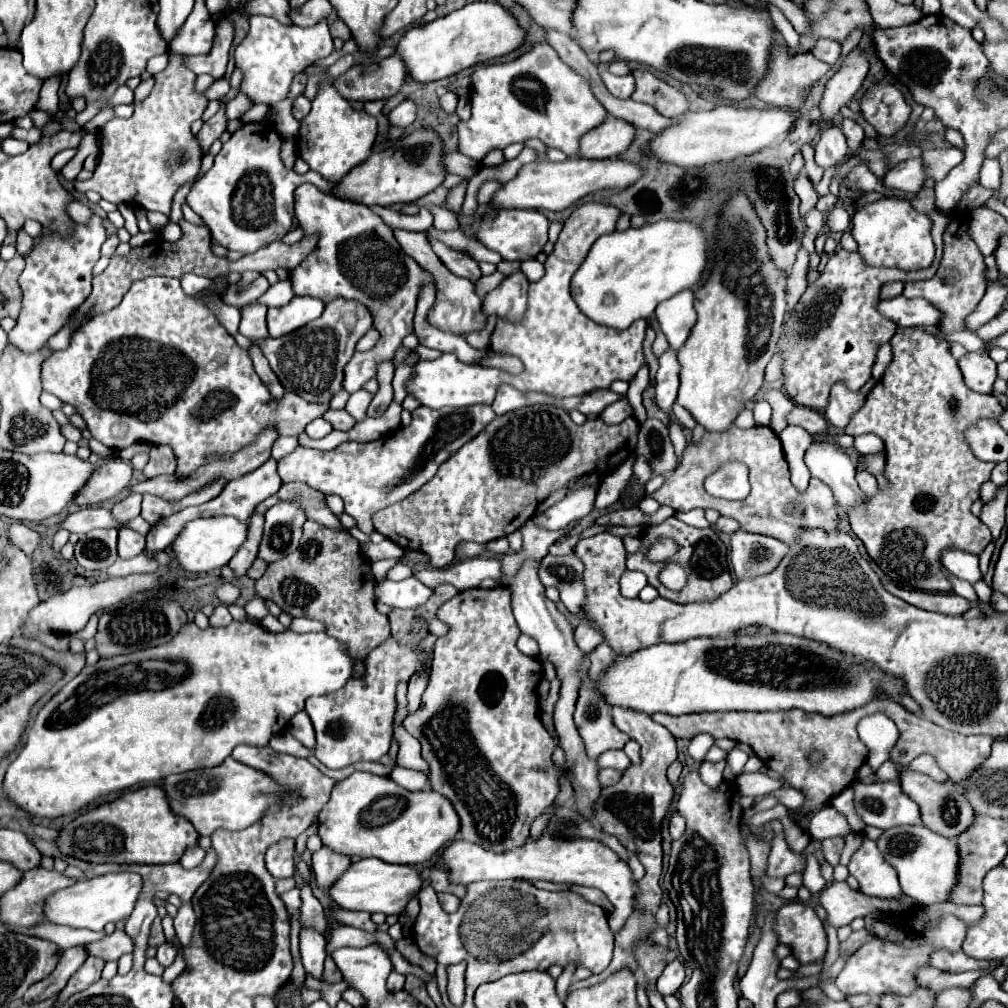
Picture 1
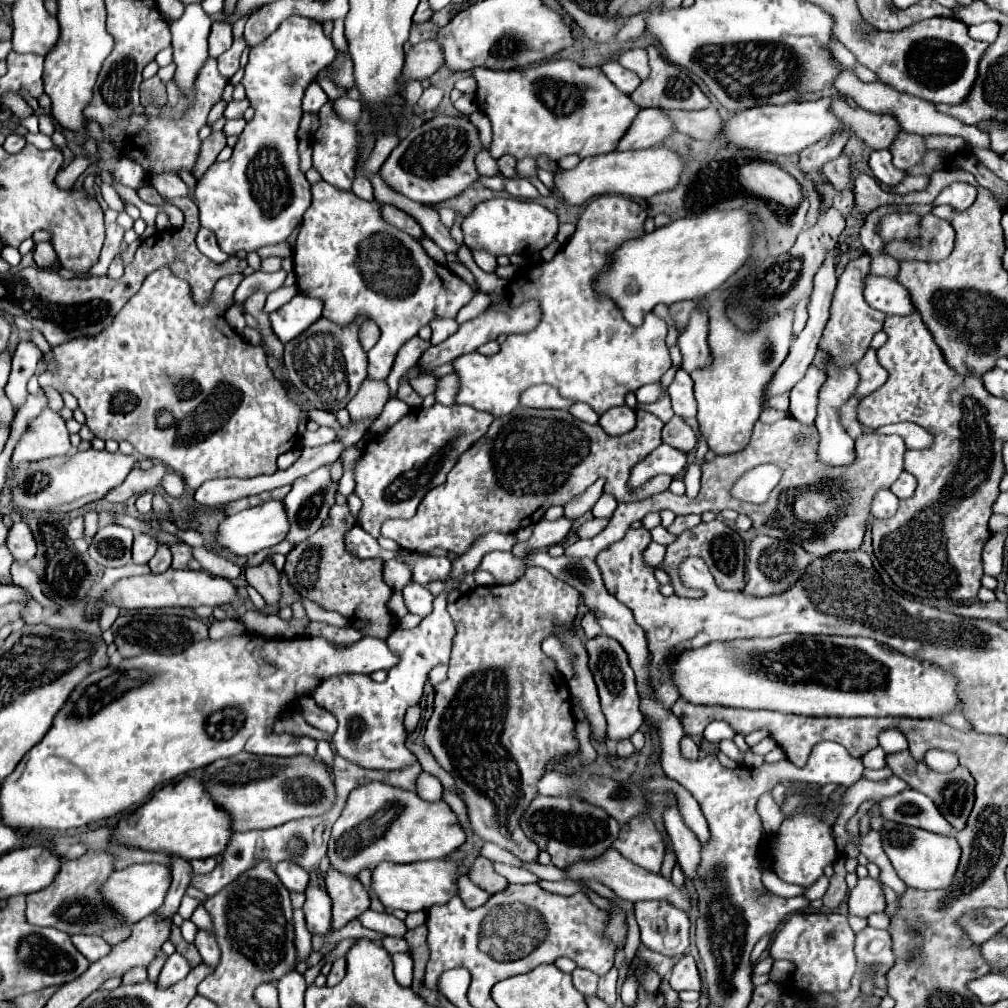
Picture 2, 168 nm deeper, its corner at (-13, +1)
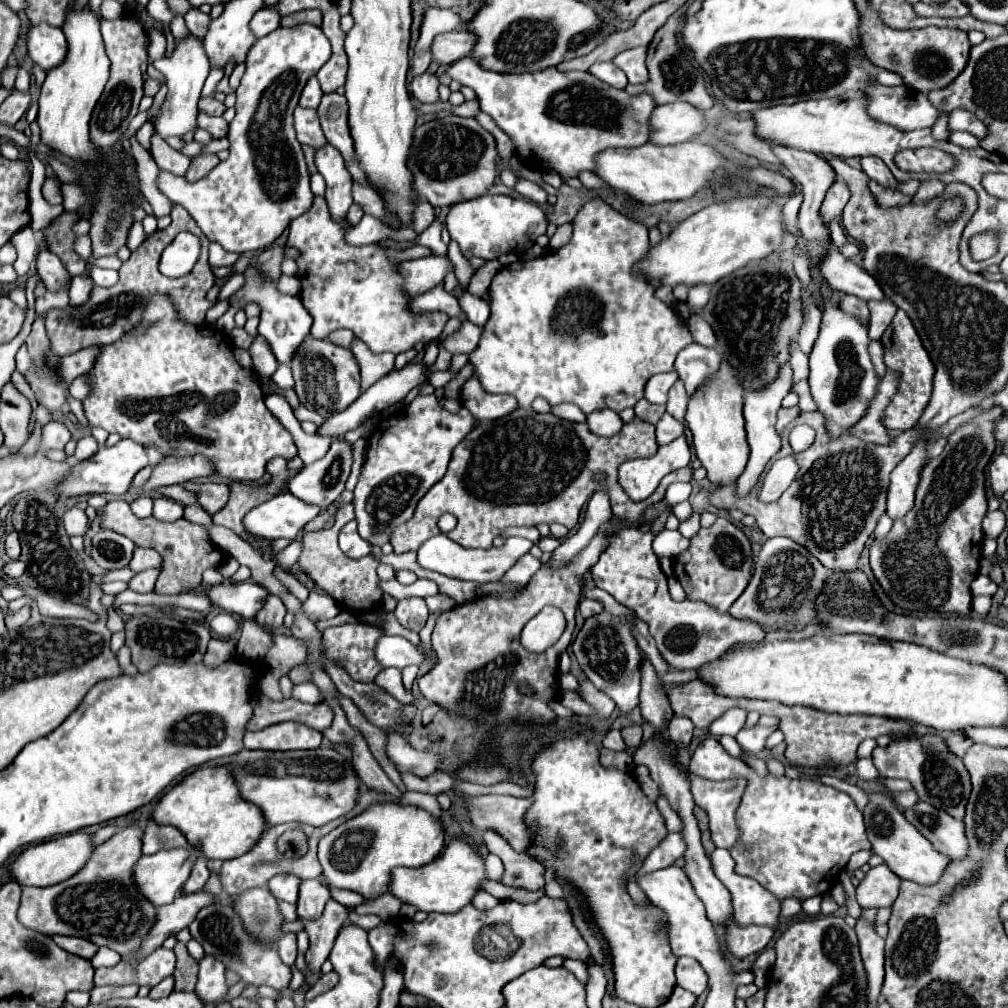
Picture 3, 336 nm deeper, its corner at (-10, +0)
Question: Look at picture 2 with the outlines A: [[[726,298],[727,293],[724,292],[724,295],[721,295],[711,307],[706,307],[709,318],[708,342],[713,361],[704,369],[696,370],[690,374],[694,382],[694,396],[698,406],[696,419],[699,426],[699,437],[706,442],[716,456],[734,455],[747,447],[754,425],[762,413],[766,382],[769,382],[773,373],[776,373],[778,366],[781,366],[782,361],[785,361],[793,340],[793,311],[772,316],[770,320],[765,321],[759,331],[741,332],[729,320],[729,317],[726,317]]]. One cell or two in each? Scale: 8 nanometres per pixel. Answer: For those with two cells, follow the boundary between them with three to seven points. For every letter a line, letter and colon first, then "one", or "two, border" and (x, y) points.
A: one

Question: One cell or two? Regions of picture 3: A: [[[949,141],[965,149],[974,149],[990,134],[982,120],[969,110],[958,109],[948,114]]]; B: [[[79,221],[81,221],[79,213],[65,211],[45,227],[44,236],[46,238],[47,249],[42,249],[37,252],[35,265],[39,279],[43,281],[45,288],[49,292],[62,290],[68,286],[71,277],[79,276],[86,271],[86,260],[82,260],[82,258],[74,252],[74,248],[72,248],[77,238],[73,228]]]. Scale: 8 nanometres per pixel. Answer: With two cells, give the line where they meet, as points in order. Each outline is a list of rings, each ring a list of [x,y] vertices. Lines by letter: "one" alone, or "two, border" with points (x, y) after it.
A: two, border (950, 130), (969, 131), (979, 139)
B: two, border (47, 249), (57, 256), (71, 276)

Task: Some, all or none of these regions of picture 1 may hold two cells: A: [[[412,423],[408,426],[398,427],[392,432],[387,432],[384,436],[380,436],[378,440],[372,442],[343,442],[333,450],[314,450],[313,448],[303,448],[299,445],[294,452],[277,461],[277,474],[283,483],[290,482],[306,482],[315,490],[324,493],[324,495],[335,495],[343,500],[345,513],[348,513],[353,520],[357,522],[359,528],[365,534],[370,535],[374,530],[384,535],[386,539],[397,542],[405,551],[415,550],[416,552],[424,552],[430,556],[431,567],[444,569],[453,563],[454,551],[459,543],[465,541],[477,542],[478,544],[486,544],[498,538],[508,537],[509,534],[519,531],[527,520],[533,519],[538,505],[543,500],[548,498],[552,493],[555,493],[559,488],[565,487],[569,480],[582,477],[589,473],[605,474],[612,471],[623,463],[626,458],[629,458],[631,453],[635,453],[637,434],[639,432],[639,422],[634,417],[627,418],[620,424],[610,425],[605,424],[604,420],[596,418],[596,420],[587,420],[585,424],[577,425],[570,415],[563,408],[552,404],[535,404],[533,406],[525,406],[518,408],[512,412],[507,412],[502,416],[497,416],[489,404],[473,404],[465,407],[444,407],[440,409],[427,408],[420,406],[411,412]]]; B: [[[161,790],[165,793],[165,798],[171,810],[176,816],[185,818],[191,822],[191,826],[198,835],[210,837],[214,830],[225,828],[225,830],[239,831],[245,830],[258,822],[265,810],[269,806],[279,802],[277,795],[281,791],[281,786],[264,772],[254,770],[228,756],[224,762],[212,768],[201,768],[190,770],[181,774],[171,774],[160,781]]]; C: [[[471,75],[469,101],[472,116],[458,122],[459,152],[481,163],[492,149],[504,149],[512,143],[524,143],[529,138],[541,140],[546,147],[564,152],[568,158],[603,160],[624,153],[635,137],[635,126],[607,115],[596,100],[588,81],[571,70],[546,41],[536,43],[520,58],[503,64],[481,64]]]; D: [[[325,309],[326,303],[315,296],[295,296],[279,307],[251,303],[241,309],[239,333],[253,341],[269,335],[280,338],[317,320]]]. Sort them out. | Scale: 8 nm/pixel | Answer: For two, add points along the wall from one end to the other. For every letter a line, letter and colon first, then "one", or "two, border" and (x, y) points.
A: two, border (496, 414), (418, 489), (376, 511), (371, 516), (375, 529)
B: one
C: two, border (608, 116), (598, 125), (589, 129), (578, 140), (579, 156)
D: two, border (267, 307), (266, 329), (269, 334)

